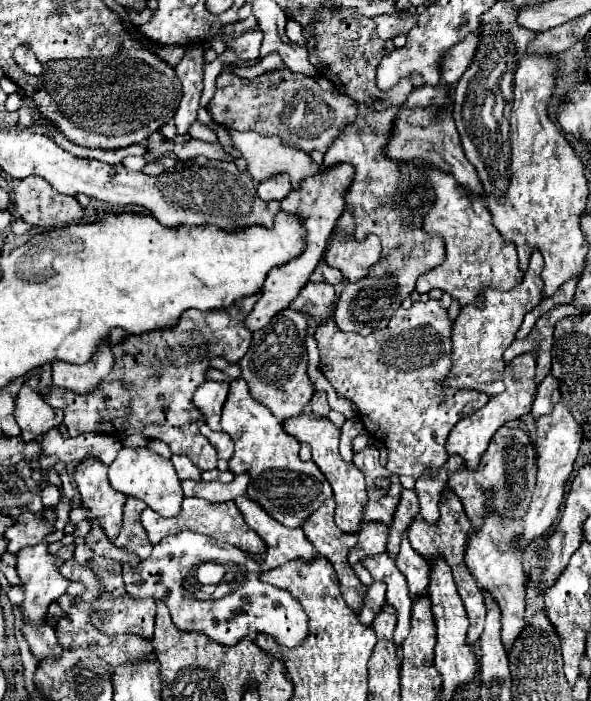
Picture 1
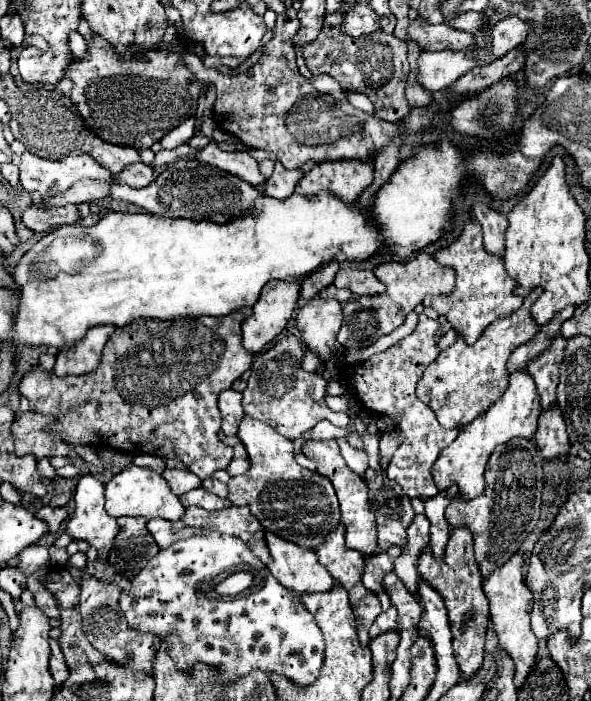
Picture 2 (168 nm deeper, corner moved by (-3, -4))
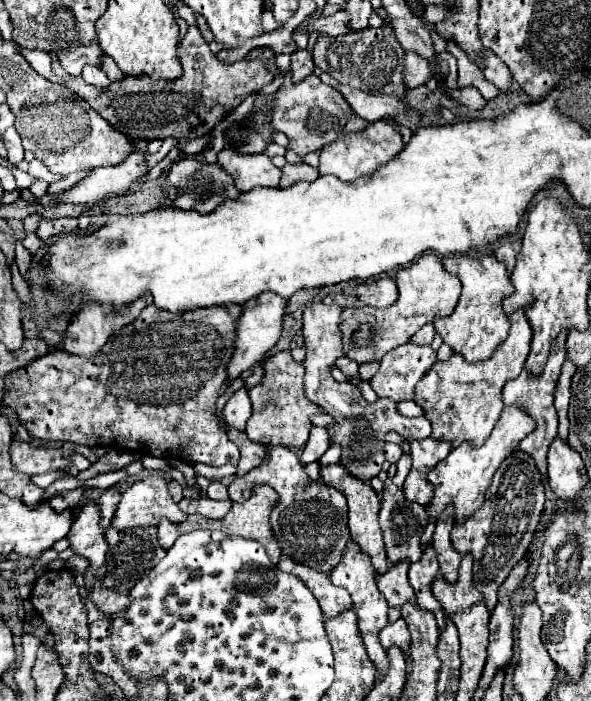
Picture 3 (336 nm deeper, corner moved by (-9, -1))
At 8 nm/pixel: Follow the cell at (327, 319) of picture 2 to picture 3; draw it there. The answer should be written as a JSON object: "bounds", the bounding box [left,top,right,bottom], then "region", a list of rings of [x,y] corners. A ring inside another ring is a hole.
{"bounds":[303,303,432,481],"region":[[[311,303],[303,311],[303,337],[307,347],[307,357],[303,361],[305,365],[305,395],[323,407],[325,413],[329,413],[337,425],[327,427],[331,433],[331,443],[343,445],[341,463],[349,469],[351,475],[369,481],[381,471],[381,465],[385,461],[383,457],[383,435],[387,431],[399,433],[405,440],[409,438],[421,440],[430,437],[432,426],[425,417],[414,419],[404,417],[397,413],[397,403],[389,399],[377,399],[377,403],[369,405],[361,391],[349,381],[337,383],[331,377],[331,363],[335,363],[339,357],[343,357],[343,345],[341,345],[341,313],[343,309],[339,305],[325,305],[325,303]]]}

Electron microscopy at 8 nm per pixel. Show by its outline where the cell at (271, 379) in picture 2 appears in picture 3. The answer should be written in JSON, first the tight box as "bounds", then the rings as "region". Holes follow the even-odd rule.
{"bounds":[247,351,323,449],"region":[[[279,351],[269,359],[265,359],[263,369],[265,369],[263,381],[257,387],[249,389],[253,415],[247,421],[247,435],[249,439],[259,443],[285,443],[287,447],[299,449],[309,439],[309,431],[313,427],[311,415],[323,411],[305,397],[303,387],[305,367],[293,359],[291,351]]]}

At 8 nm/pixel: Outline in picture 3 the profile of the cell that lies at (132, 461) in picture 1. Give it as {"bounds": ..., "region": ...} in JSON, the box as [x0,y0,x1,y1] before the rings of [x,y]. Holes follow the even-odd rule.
{"bounds":[111,473,187,529],"region":[[[155,473],[141,481],[135,481],[121,493],[121,501],[117,505],[111,525],[117,529],[159,525],[163,517],[173,523],[181,523],[187,519],[187,513],[183,513],[179,505],[171,499],[167,481]]]}

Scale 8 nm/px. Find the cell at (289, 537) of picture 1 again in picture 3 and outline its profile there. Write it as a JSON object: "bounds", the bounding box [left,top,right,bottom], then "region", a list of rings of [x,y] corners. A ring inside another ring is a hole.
{"bounds":[279,555,351,617],"region":[[[281,555],[279,569],[285,571],[285,573],[297,575],[311,589],[311,593],[317,597],[325,617],[333,617],[333,615],[339,615],[345,609],[351,609],[349,591],[343,589],[343,587],[333,585],[327,571],[319,571],[319,569],[307,567],[307,565],[297,563],[295,559],[291,559],[287,555]]]}

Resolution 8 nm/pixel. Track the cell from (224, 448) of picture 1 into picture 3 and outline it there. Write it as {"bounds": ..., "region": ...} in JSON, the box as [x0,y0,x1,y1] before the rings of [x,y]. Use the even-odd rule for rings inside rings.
{"bounds":[227,429,267,477],"region":[[[229,429],[227,431],[229,439],[239,447],[241,451],[241,459],[239,459],[239,465],[237,465],[237,477],[243,477],[245,473],[249,473],[253,467],[261,465],[265,461],[265,455],[267,455],[267,447],[251,441],[245,433],[237,431],[237,429]]]}

